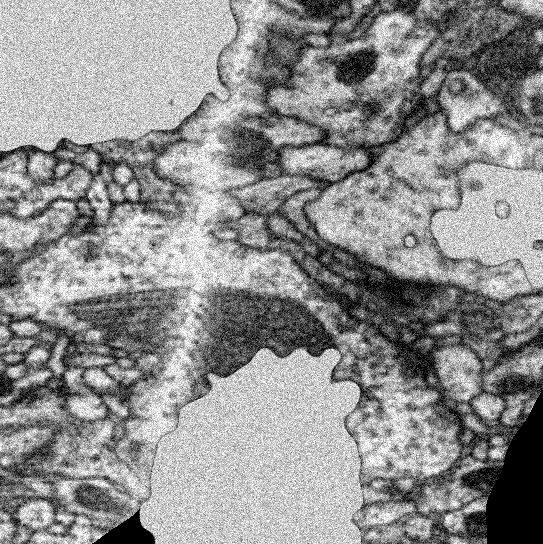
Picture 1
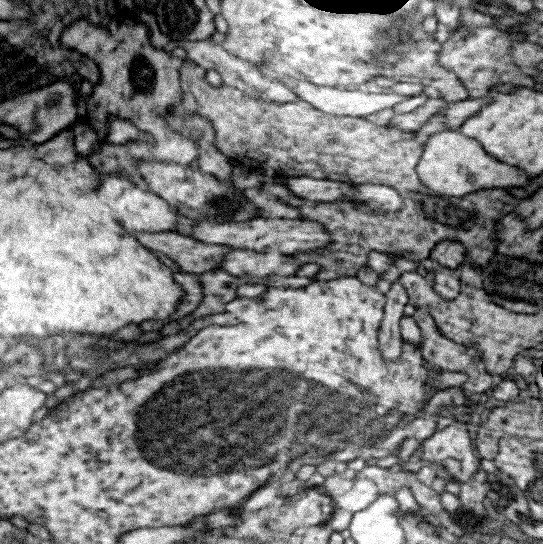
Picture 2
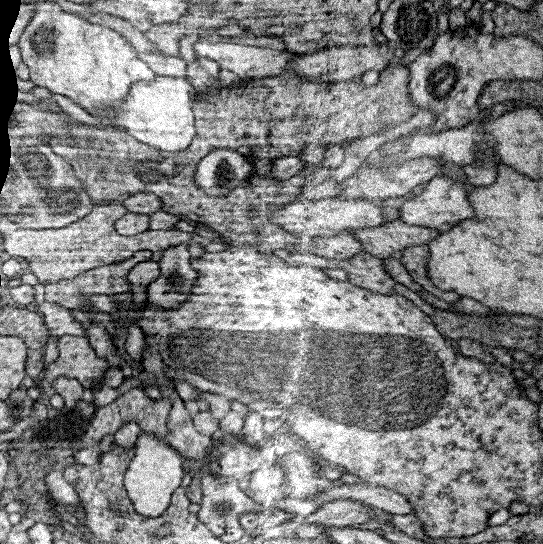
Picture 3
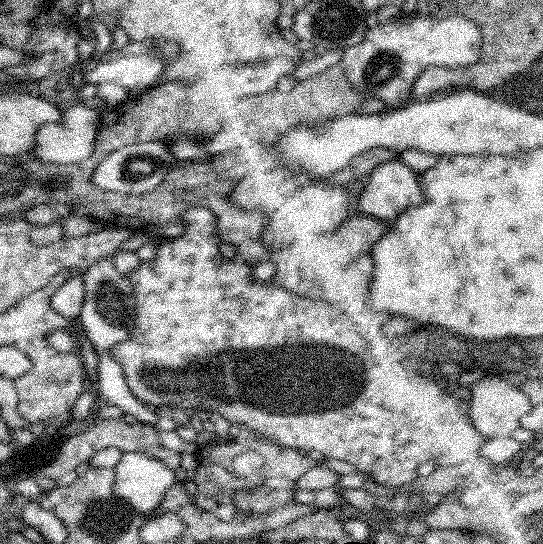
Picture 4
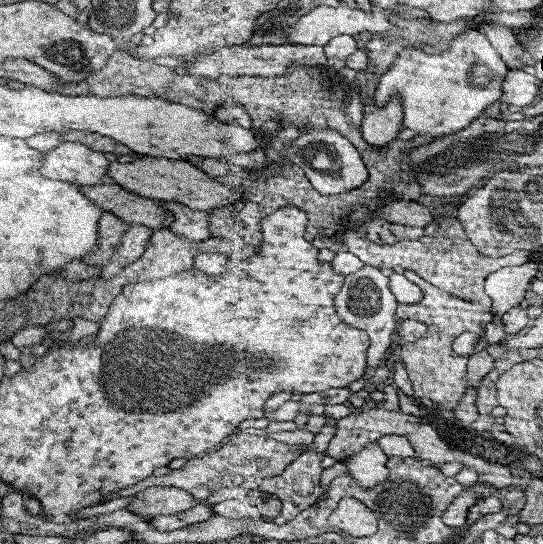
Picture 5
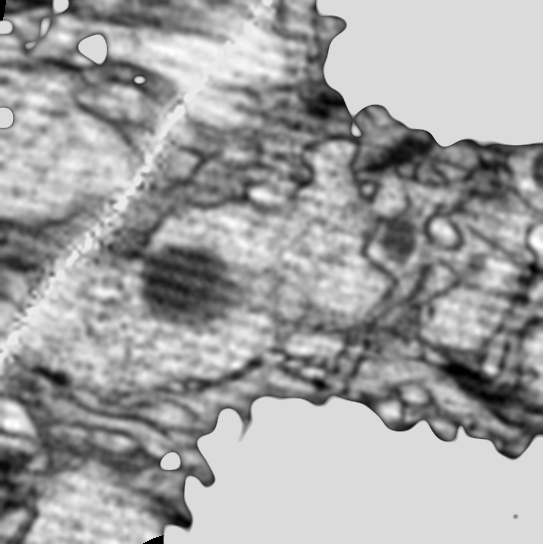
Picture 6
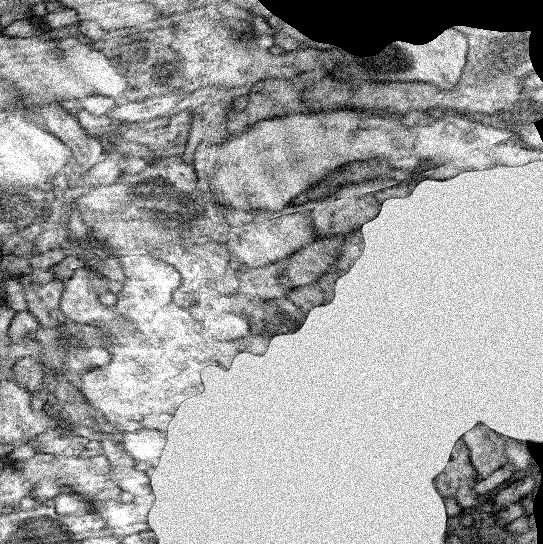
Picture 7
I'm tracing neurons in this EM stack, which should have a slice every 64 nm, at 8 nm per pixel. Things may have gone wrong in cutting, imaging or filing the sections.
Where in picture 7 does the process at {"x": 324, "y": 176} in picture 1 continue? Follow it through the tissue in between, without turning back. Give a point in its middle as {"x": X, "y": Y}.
{"x": 336, "y": 213}

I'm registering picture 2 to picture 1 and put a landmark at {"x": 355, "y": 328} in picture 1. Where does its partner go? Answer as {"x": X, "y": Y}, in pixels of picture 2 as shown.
{"x": 126, "y": 386}

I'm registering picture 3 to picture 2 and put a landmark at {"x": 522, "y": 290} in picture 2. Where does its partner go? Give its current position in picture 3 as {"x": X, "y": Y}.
{"x": 47, "y": 206}

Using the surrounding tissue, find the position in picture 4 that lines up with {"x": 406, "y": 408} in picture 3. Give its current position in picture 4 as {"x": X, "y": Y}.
{"x": 330, "y": 398}

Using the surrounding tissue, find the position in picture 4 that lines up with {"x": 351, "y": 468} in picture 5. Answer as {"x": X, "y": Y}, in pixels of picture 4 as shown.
{"x": 161, "y": 479}

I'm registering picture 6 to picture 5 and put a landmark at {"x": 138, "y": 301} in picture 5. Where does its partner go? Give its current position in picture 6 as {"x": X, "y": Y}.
{"x": 188, "y": 221}

